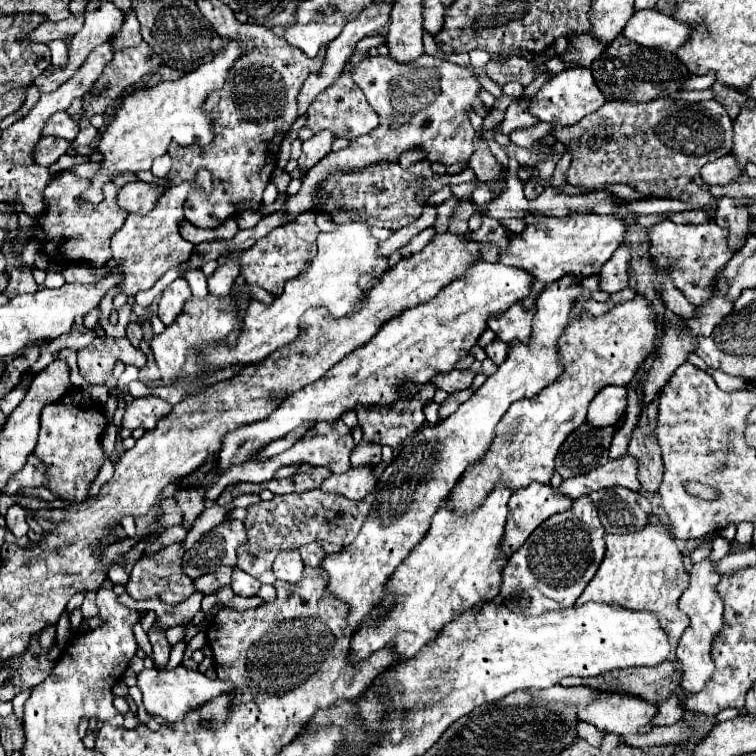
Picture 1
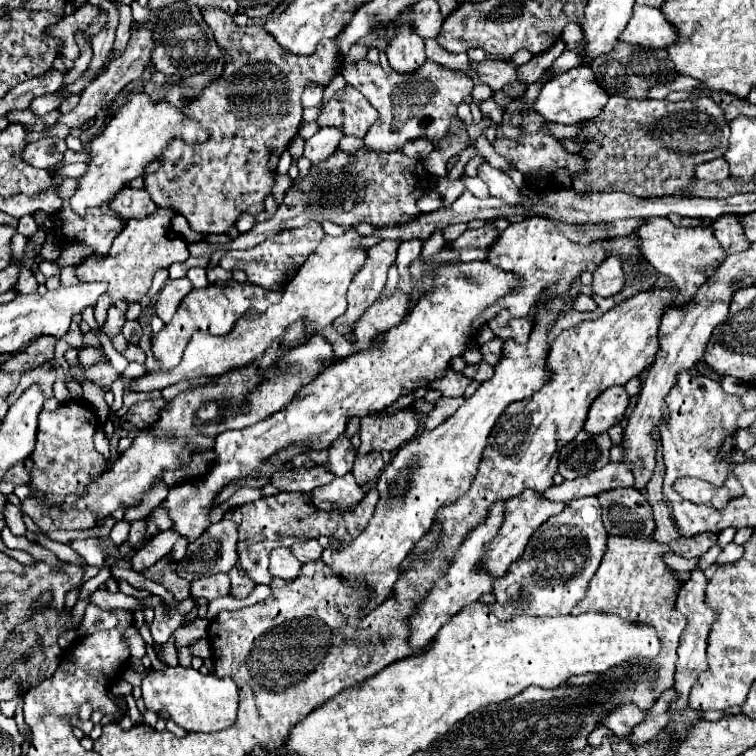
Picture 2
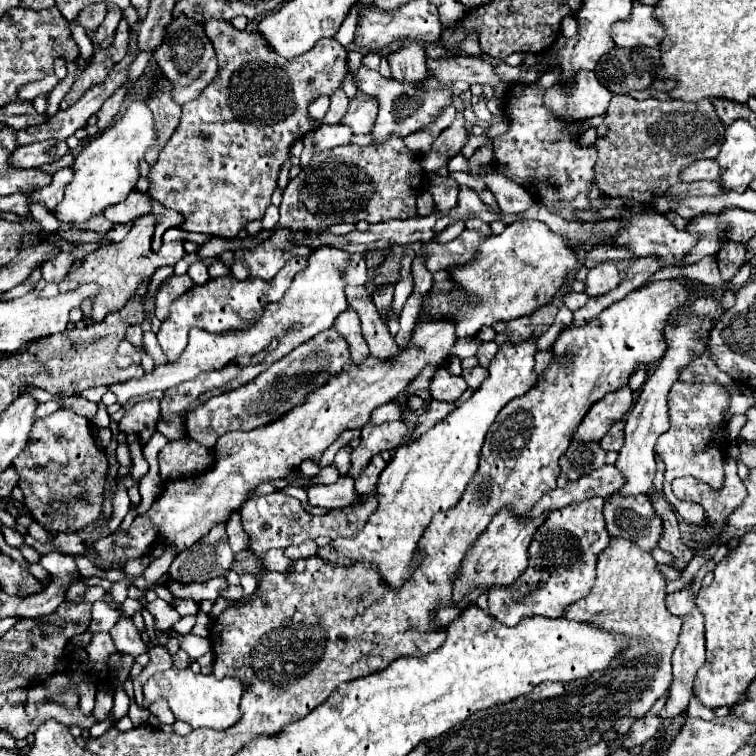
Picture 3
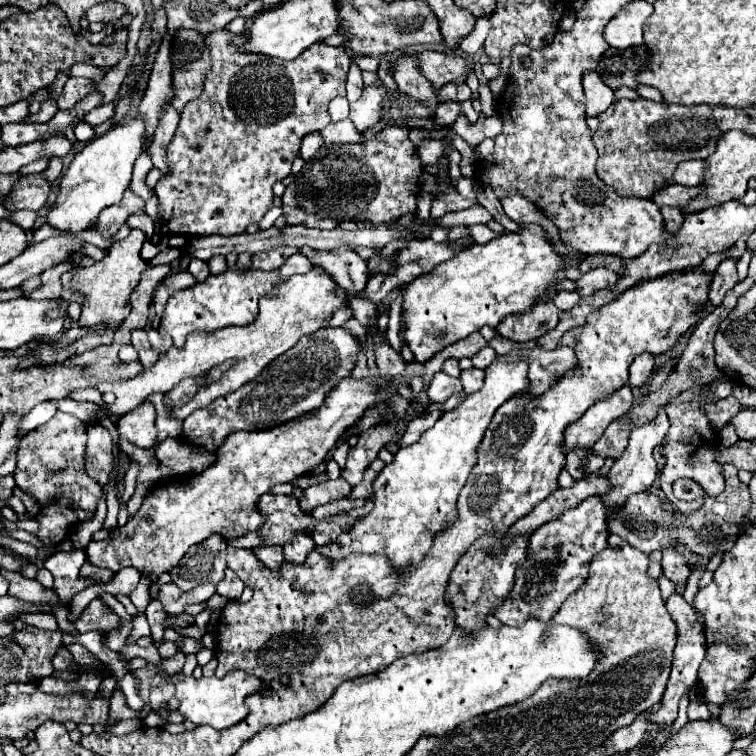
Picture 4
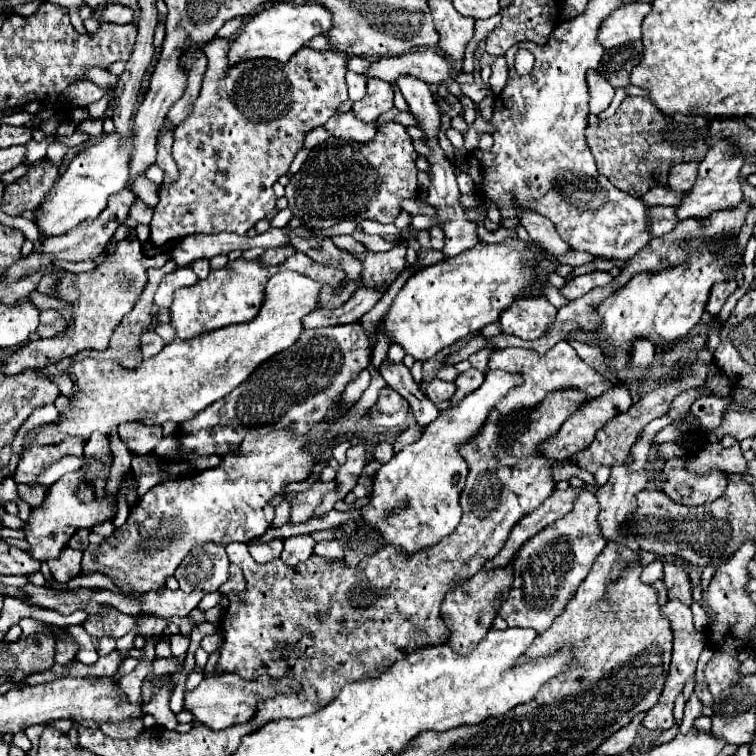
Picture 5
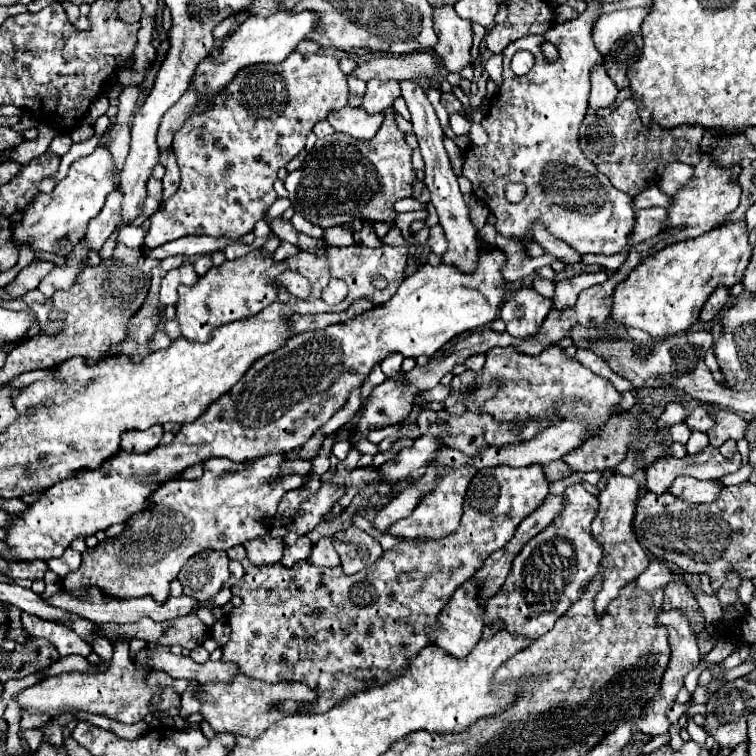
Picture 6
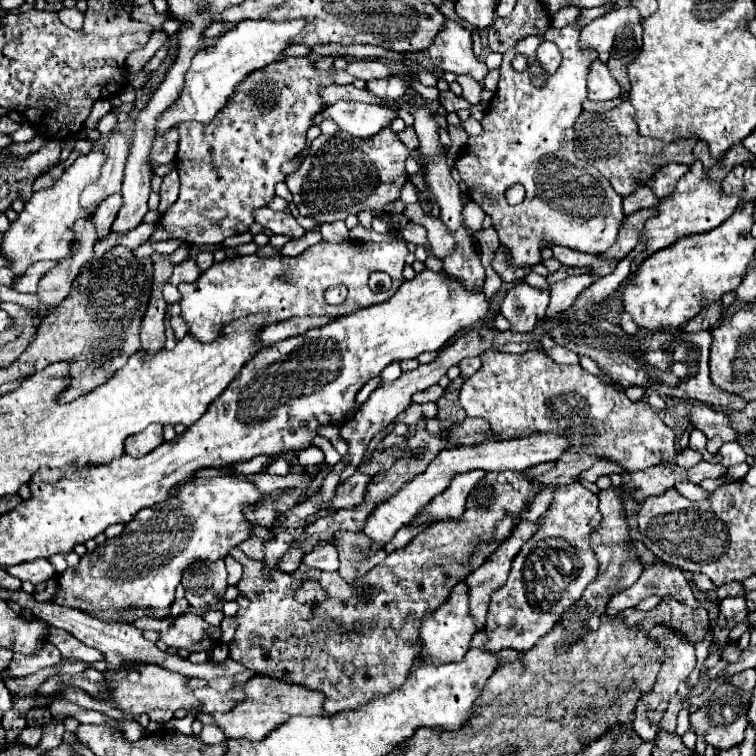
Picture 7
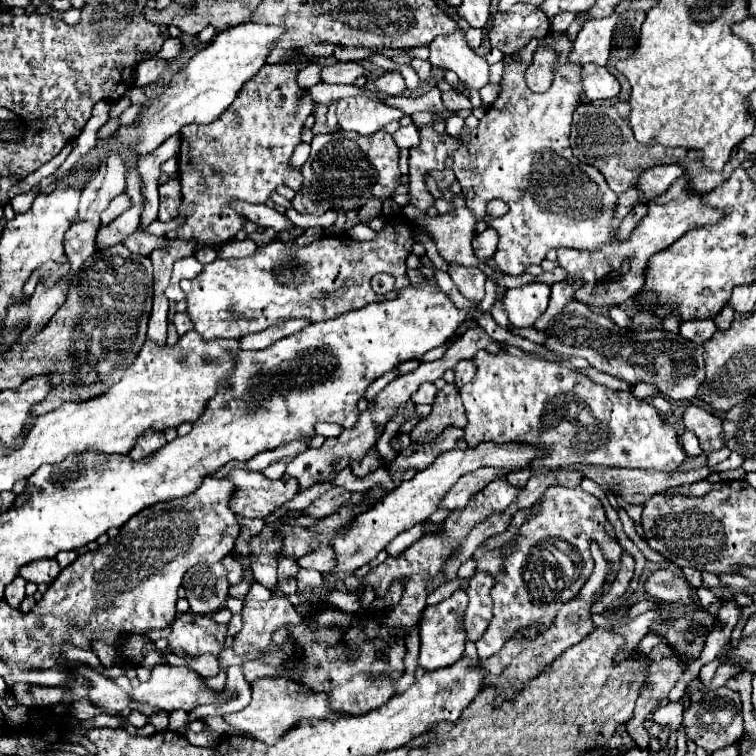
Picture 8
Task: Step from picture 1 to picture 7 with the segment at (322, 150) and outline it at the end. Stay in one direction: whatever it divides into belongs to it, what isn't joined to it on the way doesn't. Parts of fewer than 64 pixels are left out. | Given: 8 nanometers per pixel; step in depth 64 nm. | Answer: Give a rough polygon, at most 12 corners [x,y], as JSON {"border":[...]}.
{"border":[[340,100],[317,114],[370,138],[396,118],[388,106]]}

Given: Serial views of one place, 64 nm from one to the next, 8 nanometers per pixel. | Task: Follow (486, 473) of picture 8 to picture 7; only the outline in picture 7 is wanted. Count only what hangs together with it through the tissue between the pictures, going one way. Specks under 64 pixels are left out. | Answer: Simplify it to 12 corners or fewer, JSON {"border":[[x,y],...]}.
{"border":[[482,470],[458,474],[414,526],[428,518],[460,518],[468,494],[480,484]]}

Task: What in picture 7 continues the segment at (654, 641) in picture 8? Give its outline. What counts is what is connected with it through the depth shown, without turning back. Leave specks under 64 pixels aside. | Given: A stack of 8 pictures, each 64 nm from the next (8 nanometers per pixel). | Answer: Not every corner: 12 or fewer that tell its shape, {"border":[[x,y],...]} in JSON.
{"border":[[656,626],[648,638],[664,648],[654,688],[642,694],[632,728],[644,742],[660,732],[646,712],[676,694],[696,666],[684,636]]}

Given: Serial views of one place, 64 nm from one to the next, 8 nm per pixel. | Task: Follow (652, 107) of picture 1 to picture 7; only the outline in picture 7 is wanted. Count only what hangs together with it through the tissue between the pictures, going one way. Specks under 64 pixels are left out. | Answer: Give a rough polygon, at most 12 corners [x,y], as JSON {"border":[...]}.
{"border":[[624,100],[574,124],[576,156],[620,196],[670,162],[692,164],[696,140],[636,134]]}

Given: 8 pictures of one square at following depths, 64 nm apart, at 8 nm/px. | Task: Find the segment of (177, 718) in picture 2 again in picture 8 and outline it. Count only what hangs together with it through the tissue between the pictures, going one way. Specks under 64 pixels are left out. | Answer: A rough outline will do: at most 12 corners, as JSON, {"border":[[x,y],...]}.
{"border":[[290,678],[252,682],[228,724],[276,744],[300,720],[340,714]]}

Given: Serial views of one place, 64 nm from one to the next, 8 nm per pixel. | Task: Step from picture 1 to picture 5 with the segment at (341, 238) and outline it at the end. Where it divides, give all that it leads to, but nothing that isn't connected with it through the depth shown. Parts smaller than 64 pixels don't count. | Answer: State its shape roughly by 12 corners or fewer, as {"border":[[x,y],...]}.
{"border":[[280,270],[250,322],[174,338],[134,370],[76,360],[34,444],[182,424],[296,342],[320,282]]}

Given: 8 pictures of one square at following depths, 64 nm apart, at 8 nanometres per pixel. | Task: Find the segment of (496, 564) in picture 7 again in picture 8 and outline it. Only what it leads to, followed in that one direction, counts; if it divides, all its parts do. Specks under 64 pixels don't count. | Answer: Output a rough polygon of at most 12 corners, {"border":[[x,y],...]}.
{"border":[[476,574],[464,612],[466,638],[476,642],[492,620],[490,574]]}

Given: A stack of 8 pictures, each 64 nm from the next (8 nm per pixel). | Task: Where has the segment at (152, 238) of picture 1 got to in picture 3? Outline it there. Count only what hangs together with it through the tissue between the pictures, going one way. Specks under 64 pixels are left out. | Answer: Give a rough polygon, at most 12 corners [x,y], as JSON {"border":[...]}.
{"border":[[154,218],[76,262],[68,278],[94,282],[90,318],[102,322],[142,278],[174,266],[182,242],[152,250]]}

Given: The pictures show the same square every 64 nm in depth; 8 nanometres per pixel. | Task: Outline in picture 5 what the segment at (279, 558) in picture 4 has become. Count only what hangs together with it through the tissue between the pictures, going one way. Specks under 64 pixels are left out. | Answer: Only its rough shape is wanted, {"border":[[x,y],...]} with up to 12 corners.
{"border":[[282,540],[248,544],[258,564],[280,558]]}

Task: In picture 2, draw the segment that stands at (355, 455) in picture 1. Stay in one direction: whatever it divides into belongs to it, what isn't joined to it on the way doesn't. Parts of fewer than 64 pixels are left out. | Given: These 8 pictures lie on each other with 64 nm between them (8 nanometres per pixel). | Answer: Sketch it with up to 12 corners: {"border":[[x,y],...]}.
{"border":[[380,452],[356,458],[352,474],[364,486],[378,478]]}

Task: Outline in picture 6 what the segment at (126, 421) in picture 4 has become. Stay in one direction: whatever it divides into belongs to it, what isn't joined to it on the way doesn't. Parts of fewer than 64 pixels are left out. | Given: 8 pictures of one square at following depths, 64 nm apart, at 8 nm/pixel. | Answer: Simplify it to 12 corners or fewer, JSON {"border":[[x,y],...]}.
{"border":[[160,424],[148,430],[130,430],[122,450],[144,454],[160,444]]}

